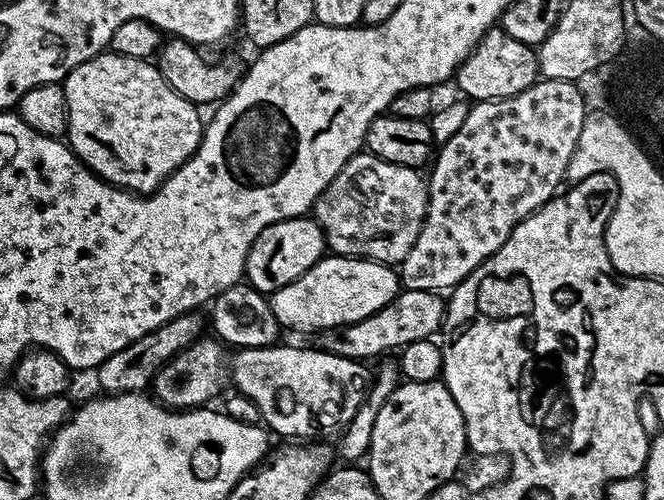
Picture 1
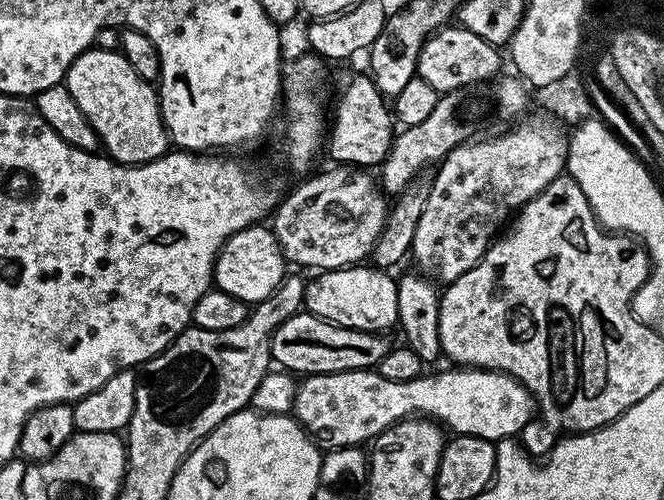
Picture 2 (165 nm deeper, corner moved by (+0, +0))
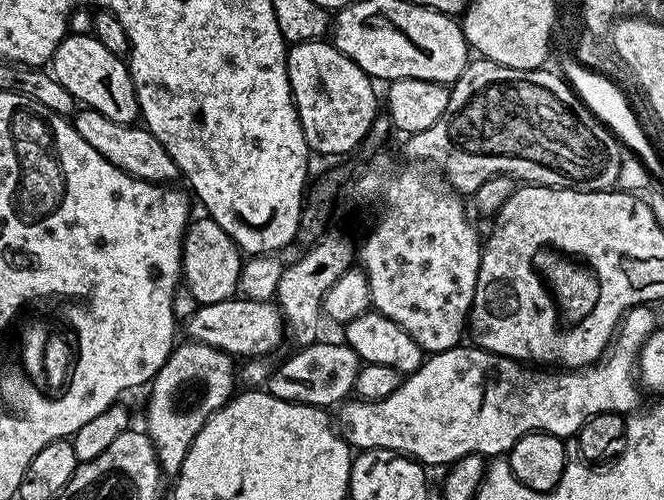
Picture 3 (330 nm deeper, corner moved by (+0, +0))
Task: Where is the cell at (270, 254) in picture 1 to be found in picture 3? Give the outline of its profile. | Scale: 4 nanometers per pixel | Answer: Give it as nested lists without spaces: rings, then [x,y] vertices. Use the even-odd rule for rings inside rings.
[[[207,218],[193,219],[184,231],[184,249],[180,259],[183,287],[190,290],[197,305],[213,304],[231,300],[240,286],[240,265],[242,253],[237,244],[218,226],[218,222]]]

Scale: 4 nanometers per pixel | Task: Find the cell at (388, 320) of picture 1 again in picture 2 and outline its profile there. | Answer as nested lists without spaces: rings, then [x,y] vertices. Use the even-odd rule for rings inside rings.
[[[301,310],[273,330],[270,337],[272,359],[281,369],[293,374],[317,376],[335,372],[353,372],[363,368],[372,370],[386,358],[390,347],[387,335],[379,332],[363,332],[331,324],[314,313]]]

